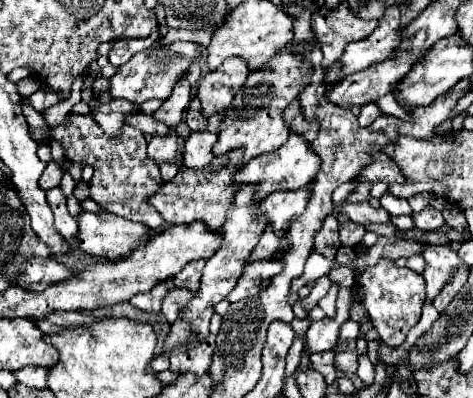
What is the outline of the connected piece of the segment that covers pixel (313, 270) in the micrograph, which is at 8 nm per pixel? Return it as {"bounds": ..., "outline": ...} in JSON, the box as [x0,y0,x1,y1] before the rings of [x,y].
{"bounds":[291,252,337,292],"outline":[[[313,252],[305,264],[305,270],[299,278],[295,278],[291,282],[291,292],[297,292],[301,286],[307,286],[307,284],[315,284],[317,278],[321,276],[329,276],[329,272],[337,266],[335,260],[329,260],[325,256],[321,256],[319,252]]]}

